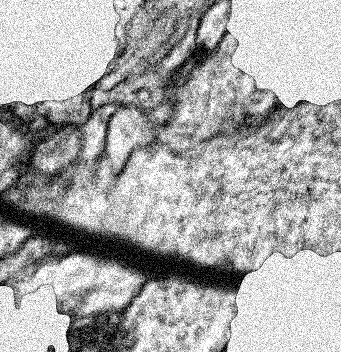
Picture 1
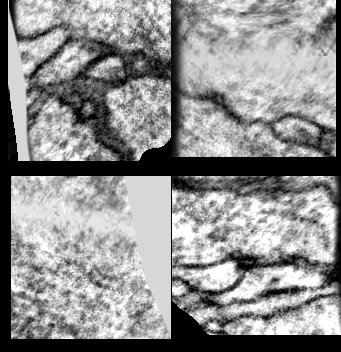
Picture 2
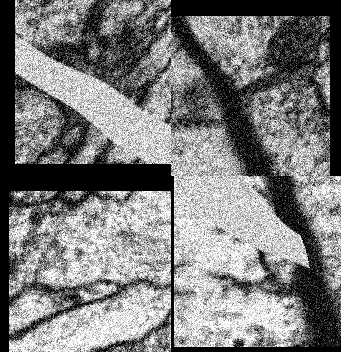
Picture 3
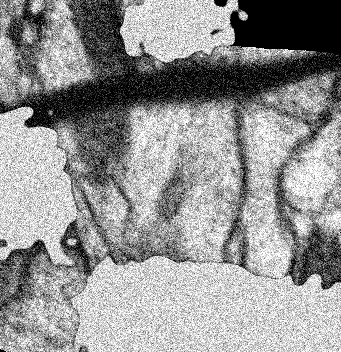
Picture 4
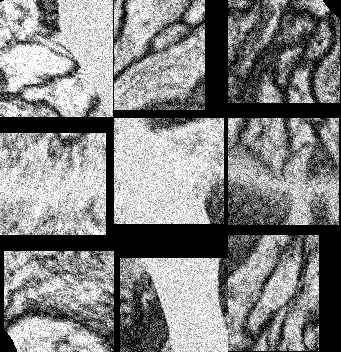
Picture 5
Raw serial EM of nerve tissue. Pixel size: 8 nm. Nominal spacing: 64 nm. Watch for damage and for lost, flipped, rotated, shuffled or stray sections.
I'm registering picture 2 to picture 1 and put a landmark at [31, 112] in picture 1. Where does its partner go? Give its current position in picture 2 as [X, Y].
[91, 117]

